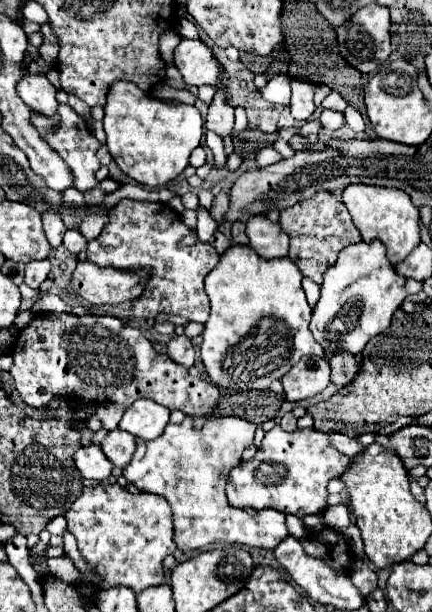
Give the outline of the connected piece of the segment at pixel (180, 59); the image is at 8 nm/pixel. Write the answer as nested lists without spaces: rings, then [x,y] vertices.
[[[181,39],[173,53],[173,63],[187,85],[219,85],[219,61],[201,39]]]

